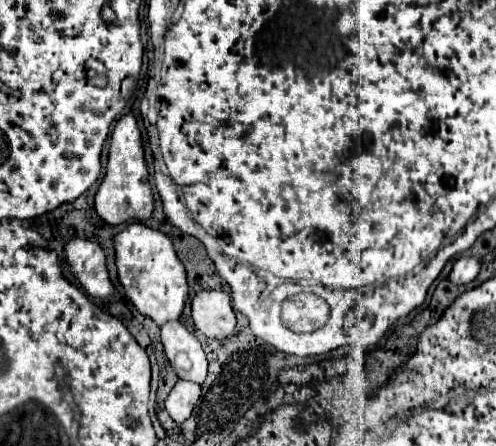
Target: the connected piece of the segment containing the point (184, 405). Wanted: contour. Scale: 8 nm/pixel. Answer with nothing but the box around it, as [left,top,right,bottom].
[166,380,200,424]

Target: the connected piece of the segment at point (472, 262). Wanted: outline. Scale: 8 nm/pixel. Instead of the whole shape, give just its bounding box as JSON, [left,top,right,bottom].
[448,258,480,284]

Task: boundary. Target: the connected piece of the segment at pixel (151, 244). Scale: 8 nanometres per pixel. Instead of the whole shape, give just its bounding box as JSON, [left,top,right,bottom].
[114,222,188,326]

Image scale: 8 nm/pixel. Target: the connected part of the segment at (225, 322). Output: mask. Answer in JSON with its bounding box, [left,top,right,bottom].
[192,290,236,338]

